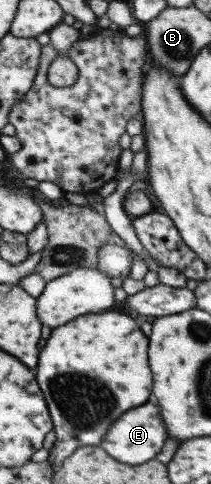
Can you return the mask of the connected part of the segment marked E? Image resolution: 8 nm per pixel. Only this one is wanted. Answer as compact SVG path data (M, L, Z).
M147 402L145 406L127 410L125 416L115 420L115 424L109 428L109 440L105 436L105 440L101 442L101 448L119 462L143 464L147 460L153 460L161 452L165 440L167 440L167 430L165 430L159 406Z

